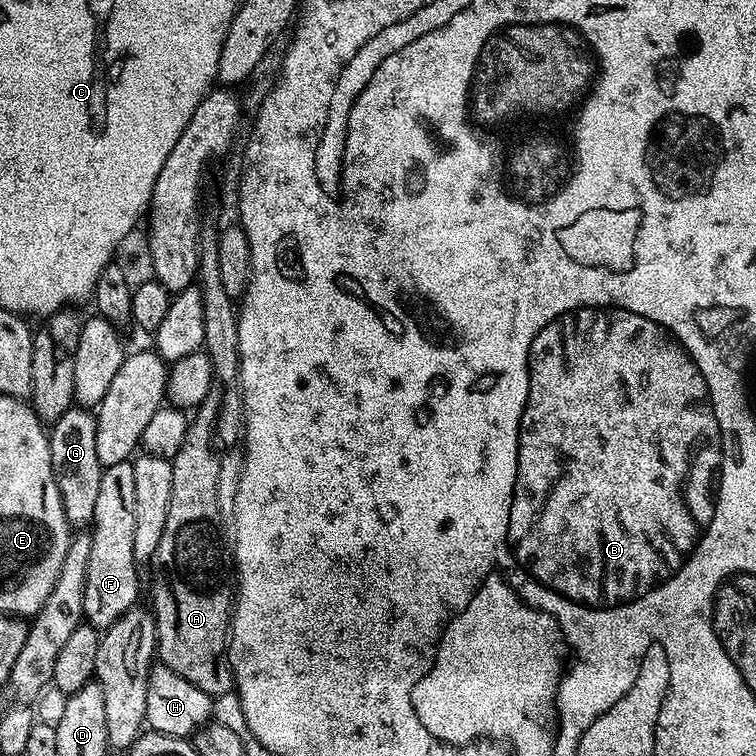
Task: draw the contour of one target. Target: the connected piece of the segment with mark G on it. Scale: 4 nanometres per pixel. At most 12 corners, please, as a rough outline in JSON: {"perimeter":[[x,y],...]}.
{"perimeter":[[79,406],[51,425],[62,510],[87,529],[105,469],[95,415]]}

